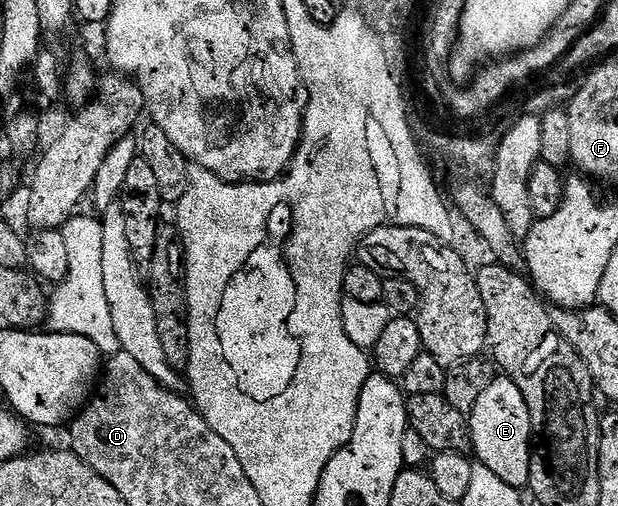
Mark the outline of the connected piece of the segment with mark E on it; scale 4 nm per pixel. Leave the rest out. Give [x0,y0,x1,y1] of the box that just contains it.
[468,374,532,489]

